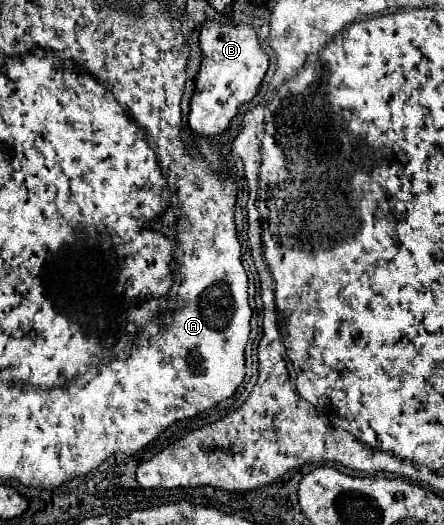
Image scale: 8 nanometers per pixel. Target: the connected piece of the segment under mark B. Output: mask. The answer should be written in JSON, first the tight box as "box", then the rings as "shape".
{"box":[189,21,269,139],"shape":[[[207,21],[201,29],[201,71],[195,81],[195,93],[191,97],[191,113],[189,113],[189,129],[191,135],[201,139],[217,137],[225,129],[231,127],[233,117],[237,117],[239,107],[251,101],[269,67],[269,55],[259,43],[259,37],[249,23],[217,23]]]}

